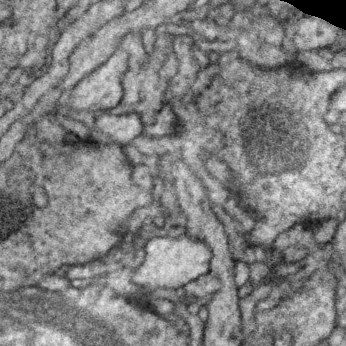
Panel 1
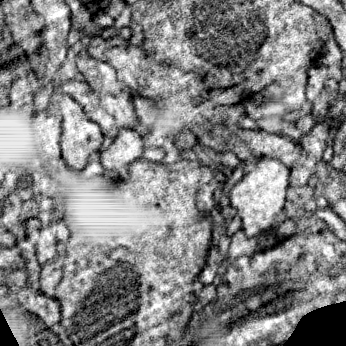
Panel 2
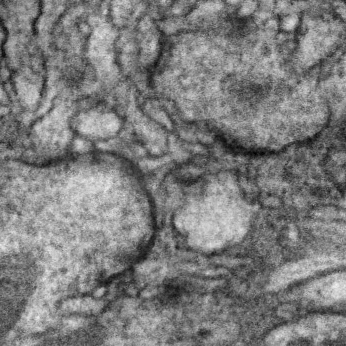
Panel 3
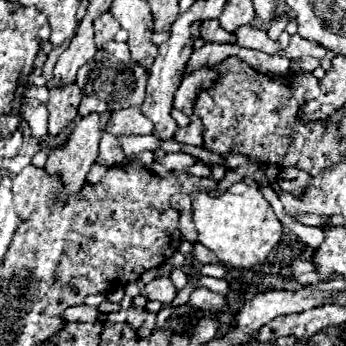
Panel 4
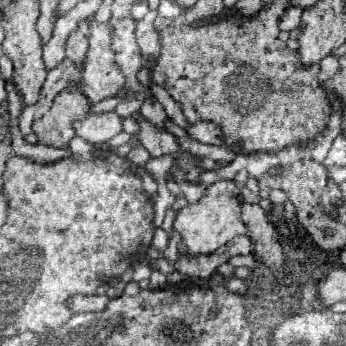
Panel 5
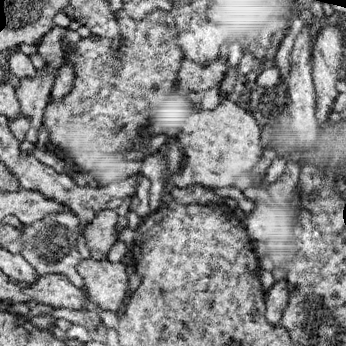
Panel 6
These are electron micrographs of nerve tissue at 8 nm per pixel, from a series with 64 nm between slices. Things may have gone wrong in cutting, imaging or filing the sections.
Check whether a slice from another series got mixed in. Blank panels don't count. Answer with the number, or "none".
none

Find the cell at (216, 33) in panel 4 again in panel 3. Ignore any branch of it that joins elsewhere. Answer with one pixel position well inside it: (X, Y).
(181, 8)

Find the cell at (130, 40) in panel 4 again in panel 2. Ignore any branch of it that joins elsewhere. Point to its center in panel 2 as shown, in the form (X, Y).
(114, 114)

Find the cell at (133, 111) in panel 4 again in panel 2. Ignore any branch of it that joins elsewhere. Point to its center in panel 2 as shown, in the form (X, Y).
(126, 148)

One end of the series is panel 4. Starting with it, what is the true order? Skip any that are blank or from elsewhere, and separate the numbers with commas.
4, 6, 3, 5, 1, 2

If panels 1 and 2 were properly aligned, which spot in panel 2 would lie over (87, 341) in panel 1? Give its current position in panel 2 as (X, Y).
(269, 308)

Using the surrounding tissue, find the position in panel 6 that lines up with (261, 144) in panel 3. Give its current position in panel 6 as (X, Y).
(169, 80)

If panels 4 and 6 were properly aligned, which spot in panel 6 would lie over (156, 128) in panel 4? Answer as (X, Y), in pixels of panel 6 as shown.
(107, 207)

